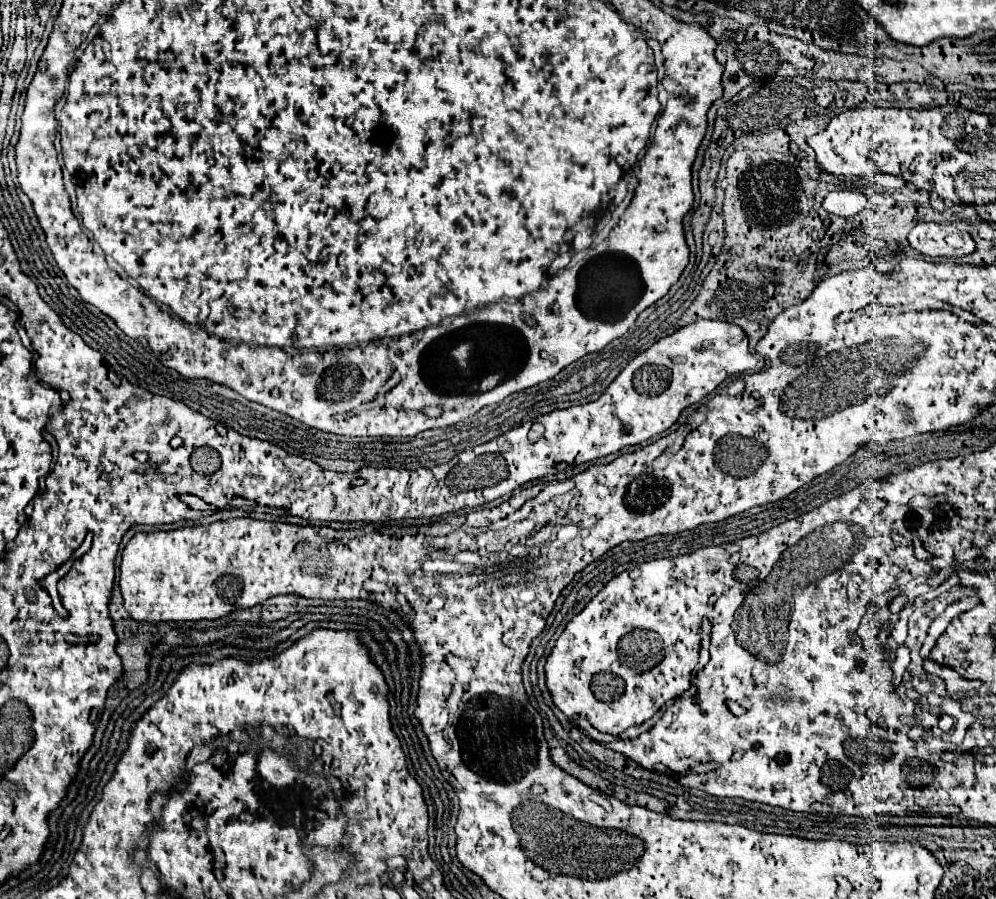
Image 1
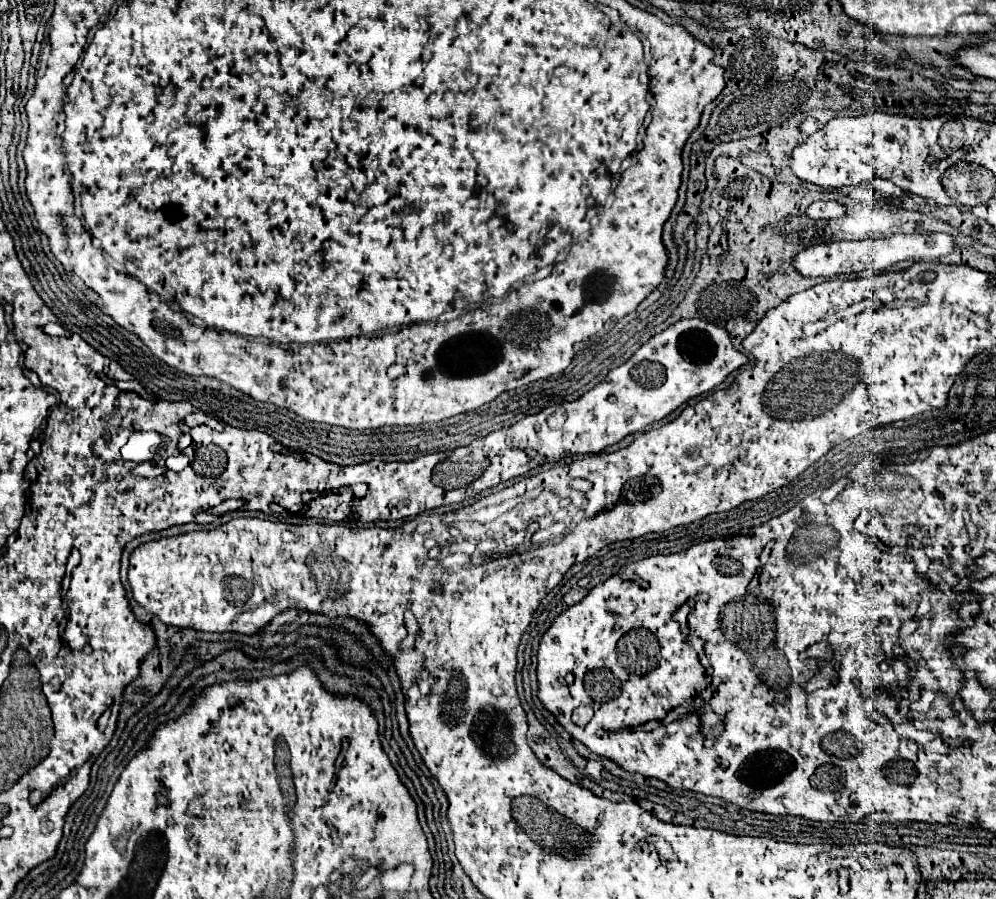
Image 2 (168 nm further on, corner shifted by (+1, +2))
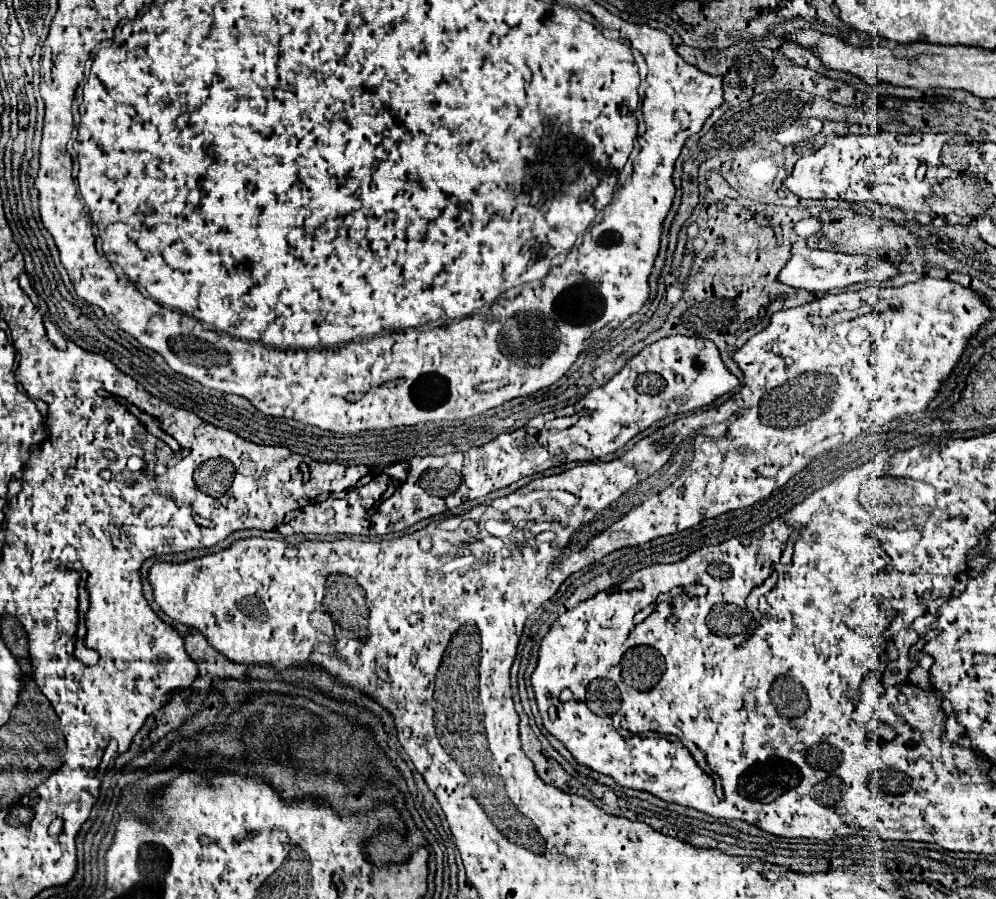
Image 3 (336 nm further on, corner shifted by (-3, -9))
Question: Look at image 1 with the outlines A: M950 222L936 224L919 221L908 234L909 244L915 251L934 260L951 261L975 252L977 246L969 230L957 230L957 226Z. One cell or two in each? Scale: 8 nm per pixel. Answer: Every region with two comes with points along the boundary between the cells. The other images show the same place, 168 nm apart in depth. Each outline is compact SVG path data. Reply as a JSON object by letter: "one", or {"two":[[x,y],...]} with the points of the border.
{"A":"one"}

